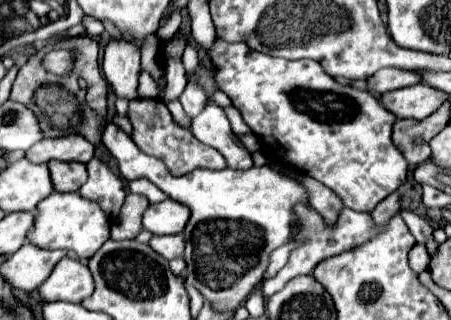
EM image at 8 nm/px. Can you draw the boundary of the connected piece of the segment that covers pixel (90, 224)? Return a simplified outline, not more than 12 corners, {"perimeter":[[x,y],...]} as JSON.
{"perimeter":[[51,192],[27,240],[91,258],[111,218],[79,192]]}

